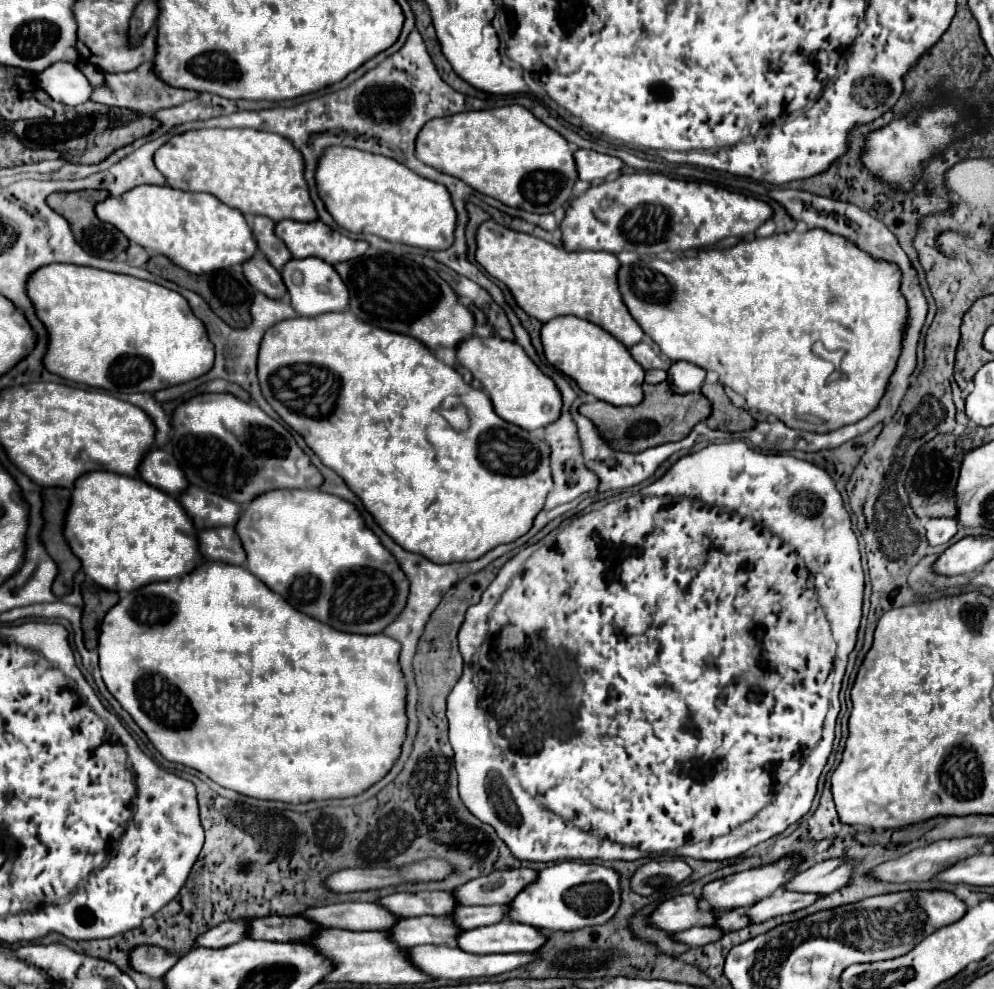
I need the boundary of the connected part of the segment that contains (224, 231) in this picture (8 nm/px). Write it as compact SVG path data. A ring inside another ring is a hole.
M136 186L122 196L106 198L104 202L96 204L96 216L102 222L116 226L130 242L140 244L152 252L164 254L168 260L178 264L180 268L192 274L206 274L208 270L222 270L232 264L242 264L256 252L256 242L252 238L252 230L236 208L226 206L212 194L204 192L180 192L170 186Z

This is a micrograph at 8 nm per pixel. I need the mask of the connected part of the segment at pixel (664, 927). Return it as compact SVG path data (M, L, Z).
M678 894L670 900L664 900L648 918L652 928L658 928L666 934L688 930L696 924L708 926L716 920L716 914L708 914L694 894Z

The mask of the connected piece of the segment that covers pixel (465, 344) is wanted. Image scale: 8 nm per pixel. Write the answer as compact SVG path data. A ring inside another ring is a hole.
M472 336L456 346L456 360L462 368L472 372L474 380L482 384L482 390L490 396L496 414L500 414L506 422L512 422L524 430L534 430L552 424L560 416L562 398L556 384L534 366L516 342L500 336Z

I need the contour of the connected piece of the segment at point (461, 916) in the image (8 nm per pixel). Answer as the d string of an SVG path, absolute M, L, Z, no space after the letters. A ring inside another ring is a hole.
M458 906L450 918L460 926L460 930L472 930L506 920L506 912L508 906Z

